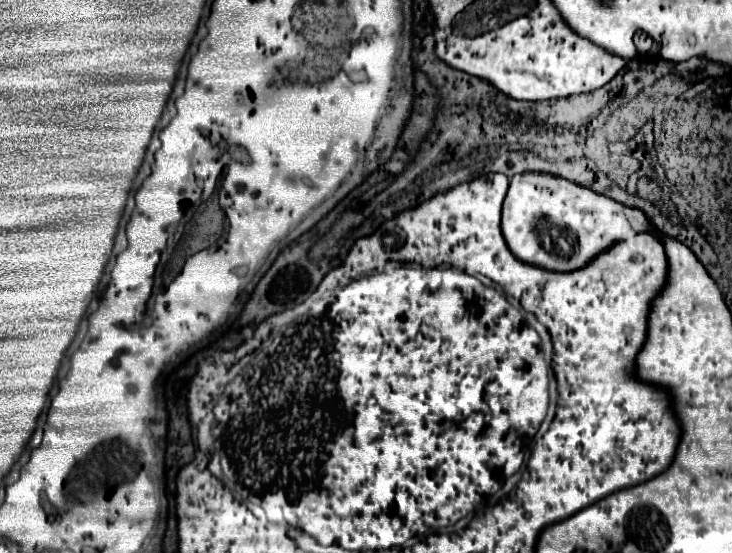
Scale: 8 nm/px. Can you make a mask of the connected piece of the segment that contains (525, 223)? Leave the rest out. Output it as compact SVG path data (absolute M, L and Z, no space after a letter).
M528 171L514 175L502 205L502 233L510 251L514 251L518 259L550 271L584 267L594 255L618 239L642 231L656 235L656 227L636 207L626 207L608 195L550 173Z

